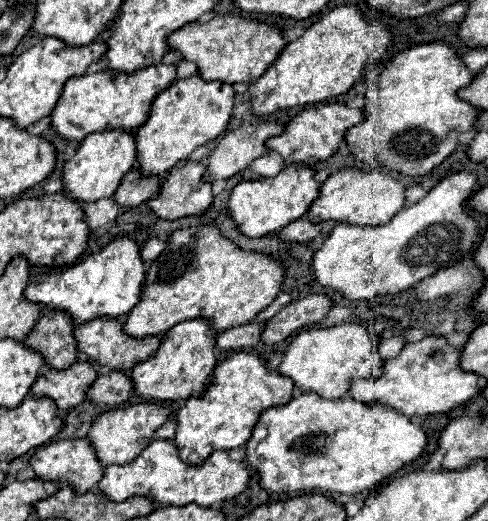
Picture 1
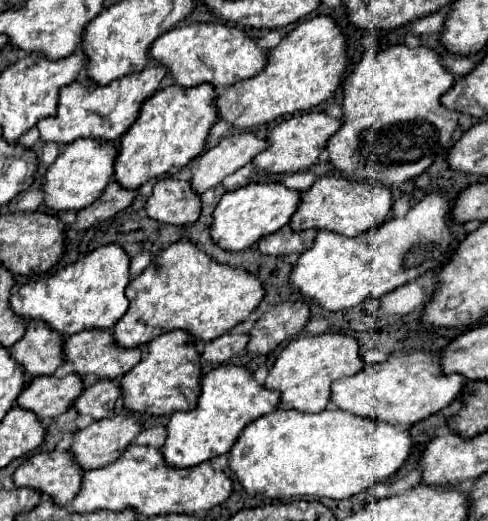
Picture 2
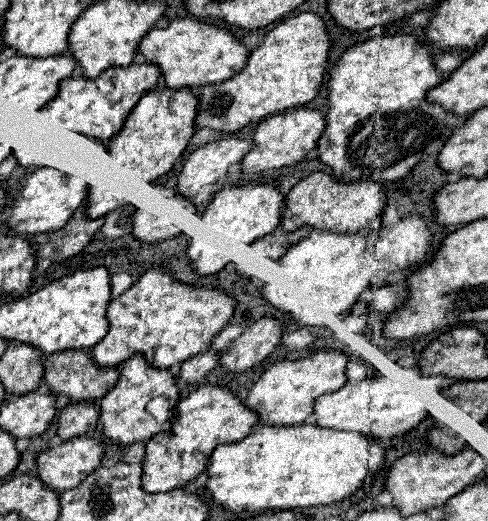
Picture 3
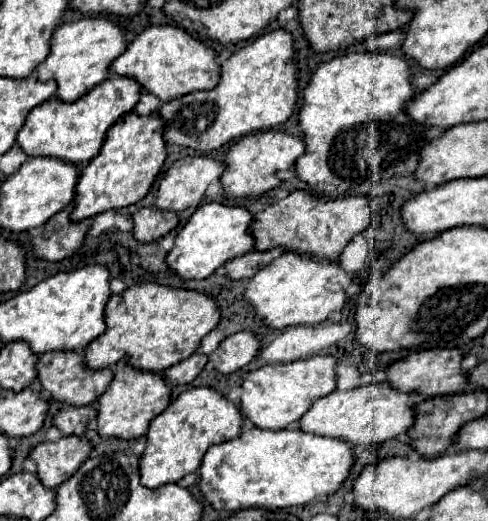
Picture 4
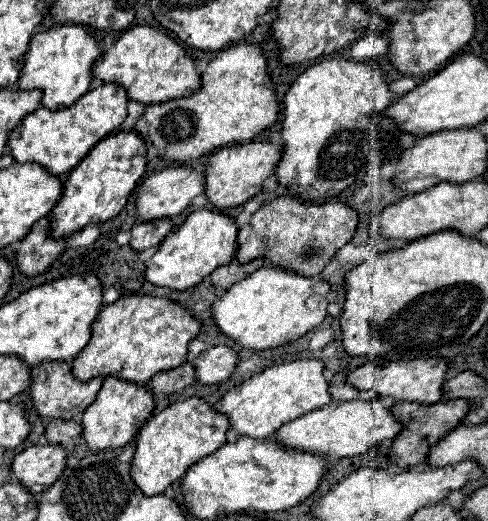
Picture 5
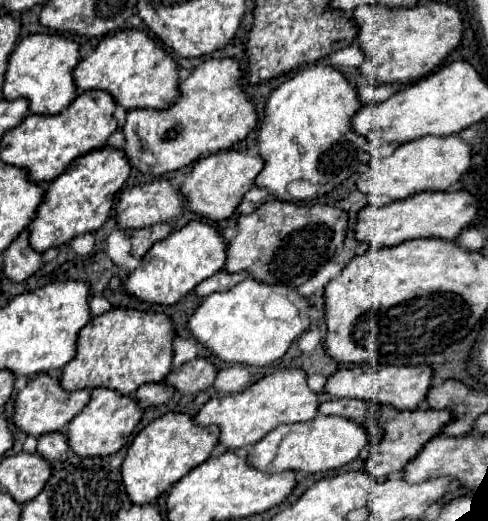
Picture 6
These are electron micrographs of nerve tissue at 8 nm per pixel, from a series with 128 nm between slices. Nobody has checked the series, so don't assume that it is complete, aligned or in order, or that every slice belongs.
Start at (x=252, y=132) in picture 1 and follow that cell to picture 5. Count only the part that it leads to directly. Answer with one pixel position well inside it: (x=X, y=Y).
(x=167, y=194)

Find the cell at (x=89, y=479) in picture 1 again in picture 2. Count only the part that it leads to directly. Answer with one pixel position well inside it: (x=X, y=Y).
(x=55, y=472)

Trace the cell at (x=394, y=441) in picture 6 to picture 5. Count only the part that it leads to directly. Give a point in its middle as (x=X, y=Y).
(x=424, y=425)

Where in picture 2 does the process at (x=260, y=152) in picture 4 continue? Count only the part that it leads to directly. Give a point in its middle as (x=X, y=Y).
(x=295, y=145)

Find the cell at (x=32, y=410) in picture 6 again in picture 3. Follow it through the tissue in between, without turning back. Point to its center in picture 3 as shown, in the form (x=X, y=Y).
(x=77, y=375)

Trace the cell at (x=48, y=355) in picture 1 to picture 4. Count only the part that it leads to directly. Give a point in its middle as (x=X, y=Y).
(x=15, y=369)

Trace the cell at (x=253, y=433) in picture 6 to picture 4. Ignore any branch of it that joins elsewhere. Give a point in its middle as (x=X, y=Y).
(x=275, y=396)

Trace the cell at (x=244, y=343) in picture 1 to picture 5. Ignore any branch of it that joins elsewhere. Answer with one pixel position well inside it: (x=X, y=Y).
(x=173, y=381)

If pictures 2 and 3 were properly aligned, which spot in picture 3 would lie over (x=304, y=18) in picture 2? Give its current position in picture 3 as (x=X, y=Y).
(x=310, y=8)

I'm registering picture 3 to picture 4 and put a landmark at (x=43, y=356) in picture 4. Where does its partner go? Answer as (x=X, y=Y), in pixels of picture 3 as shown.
(x=36, y=366)

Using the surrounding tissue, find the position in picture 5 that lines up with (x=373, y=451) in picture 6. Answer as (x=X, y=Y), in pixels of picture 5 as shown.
(x=373, y=451)

